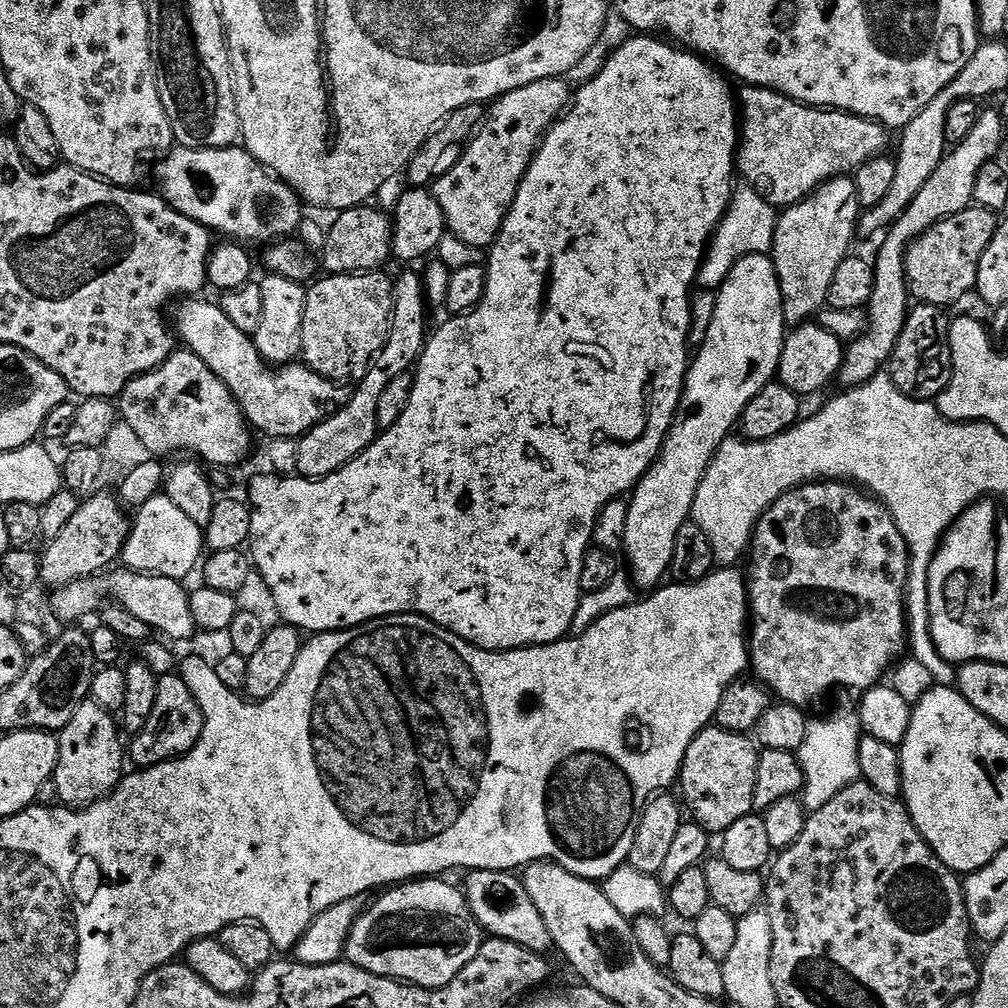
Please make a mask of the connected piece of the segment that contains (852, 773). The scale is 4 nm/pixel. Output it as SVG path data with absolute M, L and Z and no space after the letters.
M855 711L840 712L837 716L828 716L825 720L809 719L806 739L799 750L800 765L804 775L802 803L809 813L822 810L830 798L842 794L846 786L861 779L858 766L858 742L862 735L860 717Z

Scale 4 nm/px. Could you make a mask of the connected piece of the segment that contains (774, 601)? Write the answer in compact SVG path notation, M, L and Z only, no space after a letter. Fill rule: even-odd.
M821 480L791 488L756 523L747 564L750 668L777 701L807 709L831 688L849 688L863 694L889 675L899 652L905 651L908 614L904 591L909 573L906 538L902 538L888 507L859 487Z

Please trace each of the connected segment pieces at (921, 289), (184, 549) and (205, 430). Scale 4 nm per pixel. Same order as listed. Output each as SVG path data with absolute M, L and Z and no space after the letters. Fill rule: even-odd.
M973 206L926 230L926 234L922 234L908 248L906 256L911 295L921 304L947 309L948 304L956 304L967 292L971 293L976 286L982 254L986 254L986 246L990 246L990 238L994 238L997 223L997 213Z
M163 494L151 497L138 509L135 516L130 524L128 541L124 544L123 567L151 576L187 581L187 576L195 568L197 571L201 563L200 551L203 553L206 548L202 529L190 522L190 518L186 518L186 514L182 514L182 510L178 510L178 506L174 506L174 502L170 502L170 498Z
M187 350L173 352L172 357L161 368L131 380L118 397L118 412L123 423L128 424L138 434L143 445L156 458L165 458L171 452L187 453L189 457L205 465L228 470L232 468L231 464L246 459L252 448L253 433L248 421L244 419L244 411L238 406L222 378L218 378L218 374L214 374L214 370L210 370L210 366L202 362L202 358Z

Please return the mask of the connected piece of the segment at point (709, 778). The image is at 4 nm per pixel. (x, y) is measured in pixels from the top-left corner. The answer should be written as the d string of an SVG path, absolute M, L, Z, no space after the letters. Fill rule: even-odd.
M715 726L700 731L694 742L690 742L690 750L686 750L678 777L679 795L687 811L688 808L692 811L691 819L701 824L709 834L722 834L734 826L738 818L753 815L754 782L759 757L757 745L747 735L727 732Z

